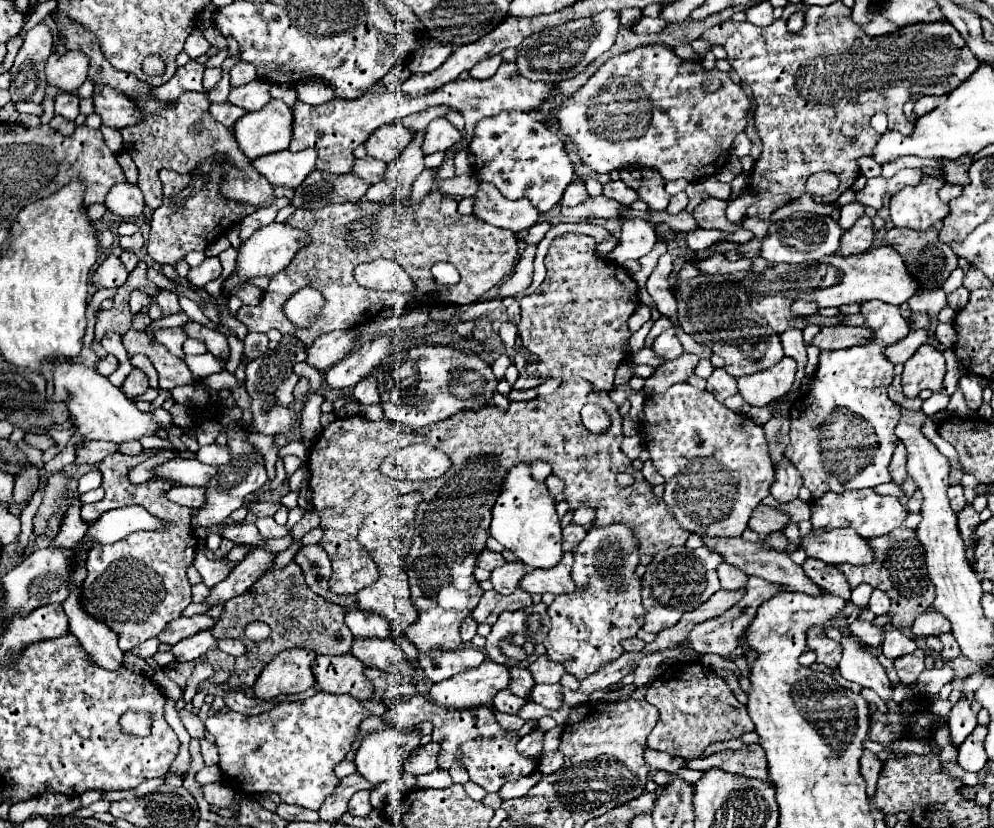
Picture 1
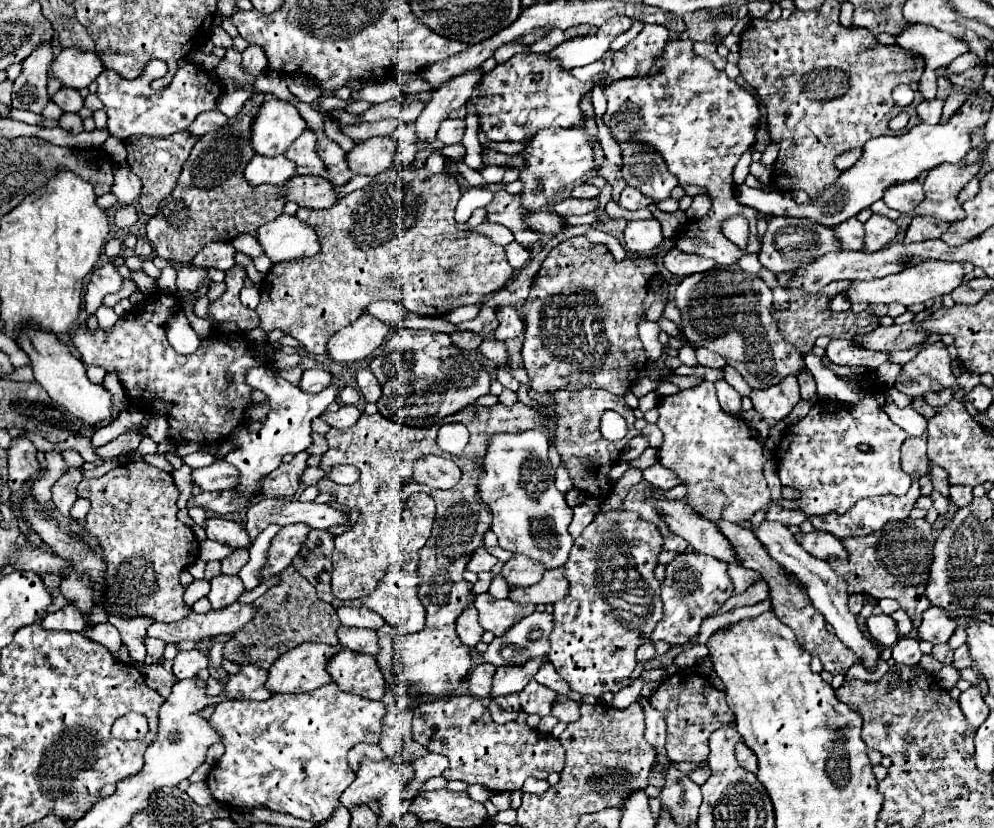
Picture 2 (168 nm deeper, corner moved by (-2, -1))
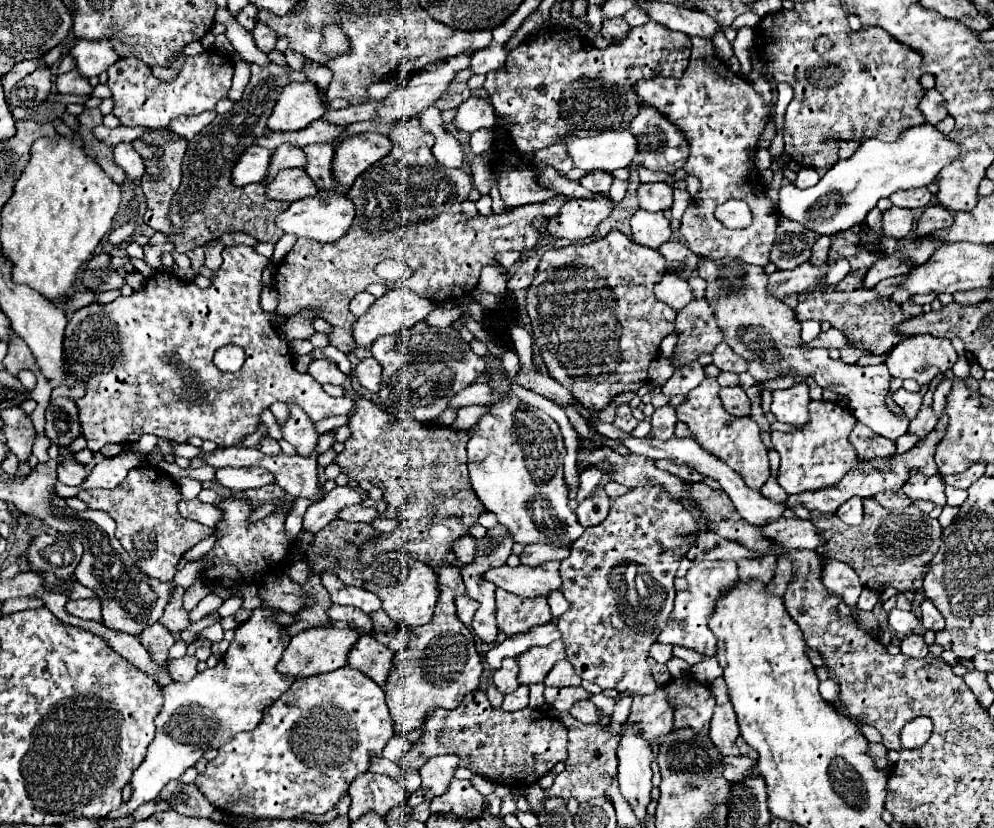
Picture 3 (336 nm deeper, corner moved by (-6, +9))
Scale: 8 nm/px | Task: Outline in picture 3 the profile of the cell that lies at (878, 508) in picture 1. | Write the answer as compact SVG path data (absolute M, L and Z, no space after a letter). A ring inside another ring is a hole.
M914 474L908 478L908 482L904 484L902 492L910 498L910 500L916 500L916 498L924 498L924 500L930 500L938 506L944 506L946 504L946 494L944 494L944 480L940 474L936 476L924 476L924 474Z

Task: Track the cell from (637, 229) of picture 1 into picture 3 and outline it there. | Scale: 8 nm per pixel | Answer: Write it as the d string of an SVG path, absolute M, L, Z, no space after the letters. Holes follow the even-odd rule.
M638 210L632 216L630 224L632 224L632 240L648 248L658 248L660 244L668 242L672 236L670 222L664 218L662 212Z

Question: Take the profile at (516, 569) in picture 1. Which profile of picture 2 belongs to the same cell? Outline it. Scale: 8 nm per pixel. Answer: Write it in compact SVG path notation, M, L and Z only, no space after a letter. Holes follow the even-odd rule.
M512 556L502 572L504 580L508 582L510 588L520 588L520 586L532 586L536 582L540 582L542 574L544 574L544 566L540 566L540 562L532 562L530 558L520 558L520 556Z

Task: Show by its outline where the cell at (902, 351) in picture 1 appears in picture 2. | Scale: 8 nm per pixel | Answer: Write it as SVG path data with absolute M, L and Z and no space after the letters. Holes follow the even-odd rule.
M832 340L826 348L826 356L840 366L868 366L872 370L892 358L890 352L870 352L854 346L850 340Z

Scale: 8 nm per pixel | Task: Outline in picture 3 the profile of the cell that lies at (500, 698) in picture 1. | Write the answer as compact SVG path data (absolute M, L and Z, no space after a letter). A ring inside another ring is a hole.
M520 686L516 692L506 694L502 702L502 710L508 710L508 712L516 712L526 706L528 706L528 686Z

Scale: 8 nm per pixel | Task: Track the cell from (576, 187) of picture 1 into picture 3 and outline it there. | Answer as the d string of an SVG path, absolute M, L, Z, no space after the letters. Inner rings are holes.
M594 170L594 172L588 172L580 178L580 184L590 190L590 192L596 192L596 194L608 194L610 186L612 186L612 180L614 176L610 172L602 172L602 170Z

